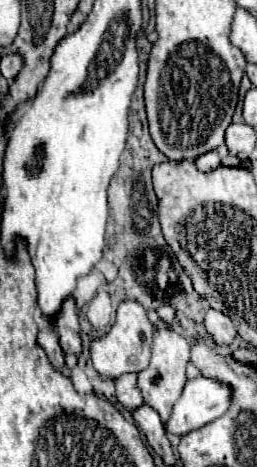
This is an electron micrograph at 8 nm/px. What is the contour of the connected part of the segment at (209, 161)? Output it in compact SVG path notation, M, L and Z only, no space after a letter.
M209 151L209 153L201 155L201 157L197 157L197 159L195 159L195 165L197 165L201 171L213 171L213 169L217 169L217 167L221 165L221 157L219 157L217 151Z

